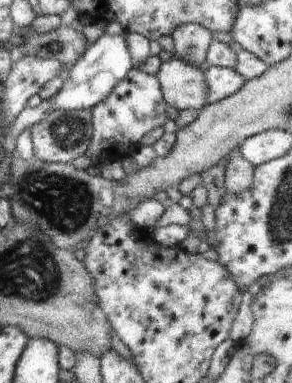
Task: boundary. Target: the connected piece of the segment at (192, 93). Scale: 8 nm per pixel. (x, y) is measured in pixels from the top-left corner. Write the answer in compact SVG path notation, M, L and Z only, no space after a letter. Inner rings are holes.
M169 59L161 62L157 72L163 98L176 110L198 110L206 105L206 78L193 64Z

